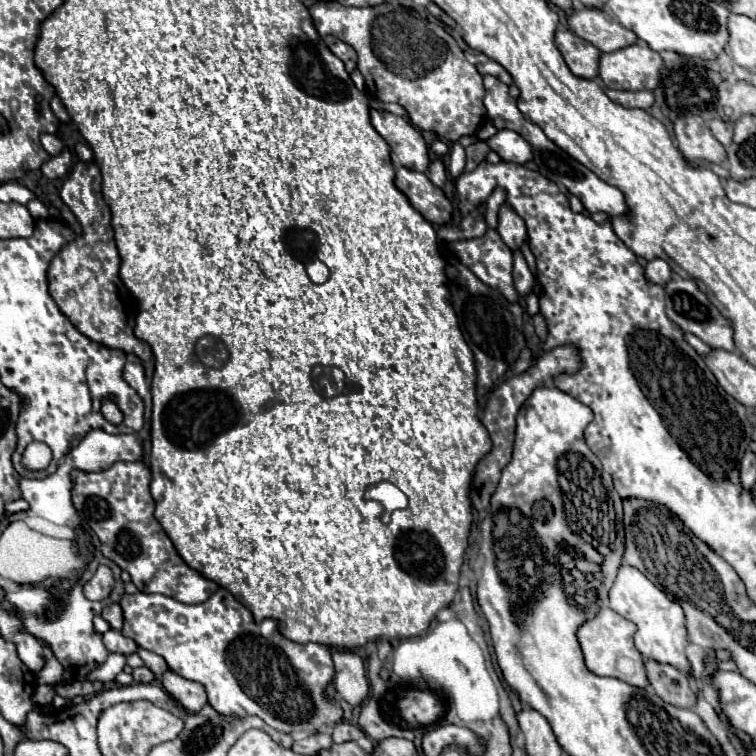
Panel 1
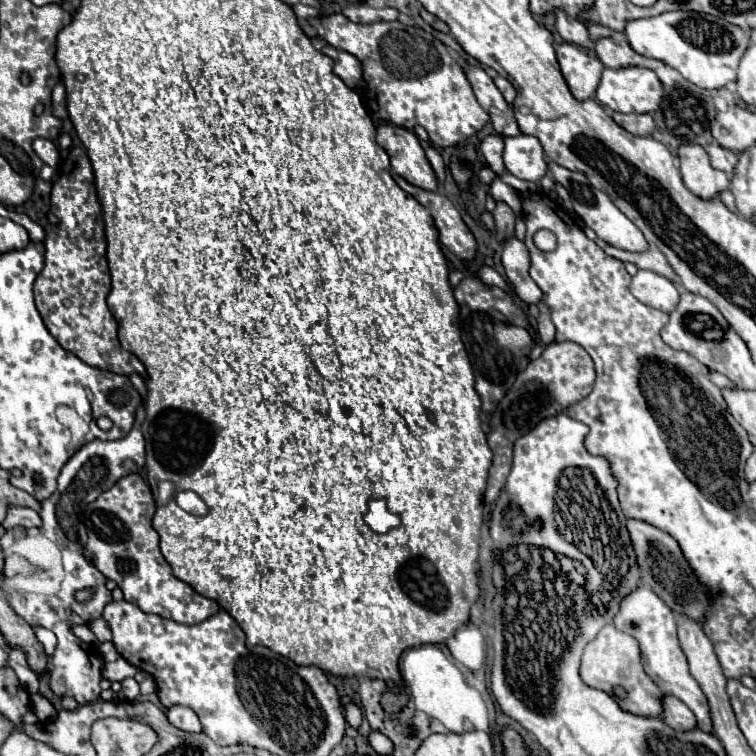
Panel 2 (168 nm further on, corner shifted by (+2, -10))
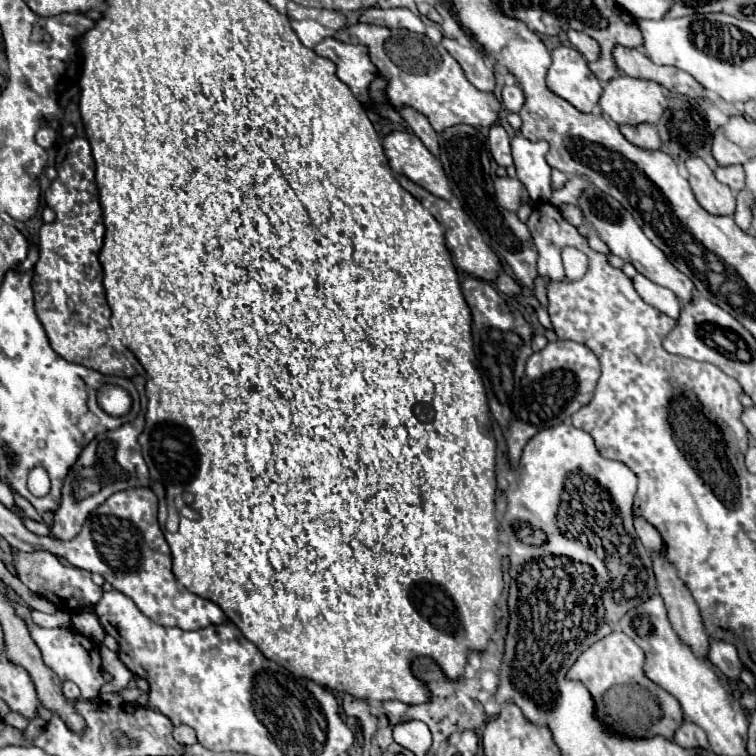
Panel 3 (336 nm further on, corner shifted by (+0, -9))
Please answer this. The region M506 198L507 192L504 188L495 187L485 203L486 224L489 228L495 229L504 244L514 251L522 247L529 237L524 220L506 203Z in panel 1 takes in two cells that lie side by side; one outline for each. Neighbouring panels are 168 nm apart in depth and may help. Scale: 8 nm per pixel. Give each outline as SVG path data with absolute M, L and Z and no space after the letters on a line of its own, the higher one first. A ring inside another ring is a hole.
M495 187L495 190L486 200L486 224L489 228L498 227L498 209L506 203L507 192L502 187Z
M508 203L502 204L498 209L498 227L495 230L502 237L504 244L513 251L522 247L529 239L524 220Z

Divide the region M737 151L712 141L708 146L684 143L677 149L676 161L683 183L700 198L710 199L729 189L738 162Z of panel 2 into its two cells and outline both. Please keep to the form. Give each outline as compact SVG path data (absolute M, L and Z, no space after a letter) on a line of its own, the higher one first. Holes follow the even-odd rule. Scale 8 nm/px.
M712 141L708 146L705 146L705 149L710 155L713 168L726 172L726 175L733 175L734 168L738 162L737 151L731 151L728 148L720 146L718 141Z
M700 144L680 145L676 161L683 183L696 196L710 199L729 189L731 177L726 172L713 168L710 155Z

